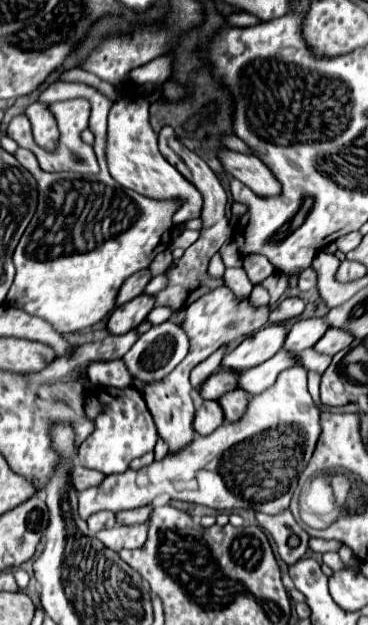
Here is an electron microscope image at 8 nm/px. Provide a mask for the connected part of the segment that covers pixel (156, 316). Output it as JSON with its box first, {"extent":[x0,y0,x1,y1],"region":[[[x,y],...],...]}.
{"extent":[146,307,172,325],"region":[[[160,307],[160,309],[152,309],[152,311],[148,313],[146,321],[150,321],[152,325],[158,325],[158,323],[164,323],[166,319],[170,319],[170,315],[172,315],[172,311],[168,311],[166,307]]]}

